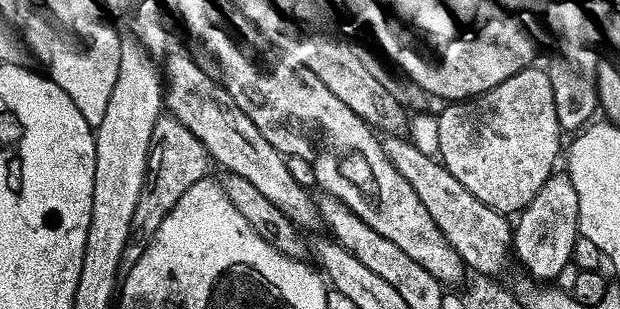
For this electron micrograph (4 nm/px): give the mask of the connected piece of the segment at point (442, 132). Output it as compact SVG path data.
M536 68L518 71L510 75L510 79L498 83L498 87L478 97L445 104L444 110L436 117L439 160L444 168L454 175L454 179L458 179L458 183L462 183L462 187L466 187L466 191L470 191L470 195L482 199L482 203L505 215L519 214L531 203L542 183L546 183L546 179L557 168L556 156L562 153L562 130L555 110L557 89L550 83L547 68Z

